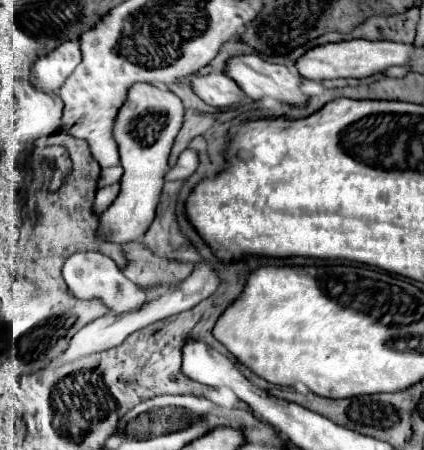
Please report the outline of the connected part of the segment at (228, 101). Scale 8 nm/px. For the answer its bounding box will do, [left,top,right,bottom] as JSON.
[193,74,245,108]

